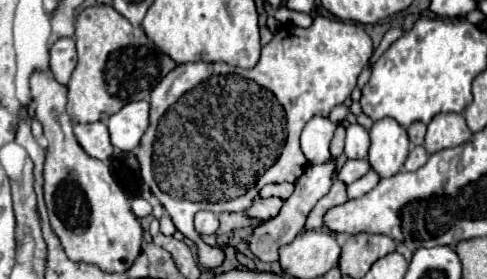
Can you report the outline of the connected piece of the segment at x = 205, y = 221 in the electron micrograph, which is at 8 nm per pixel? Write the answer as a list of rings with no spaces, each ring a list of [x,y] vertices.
[[[198,212],[196,218],[194,218],[194,226],[196,226],[196,232],[200,236],[216,234],[216,230],[218,230],[218,216],[214,212]]]

